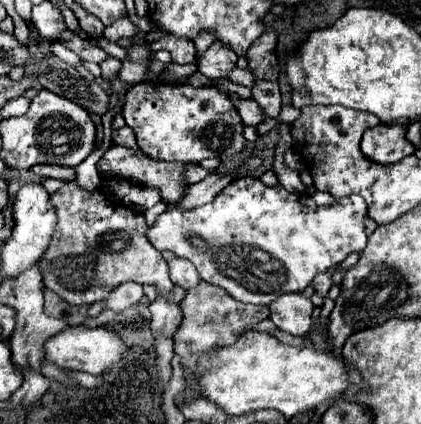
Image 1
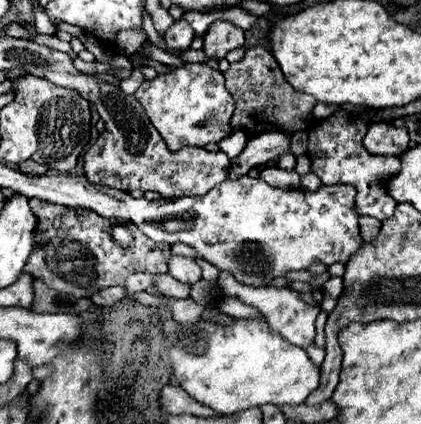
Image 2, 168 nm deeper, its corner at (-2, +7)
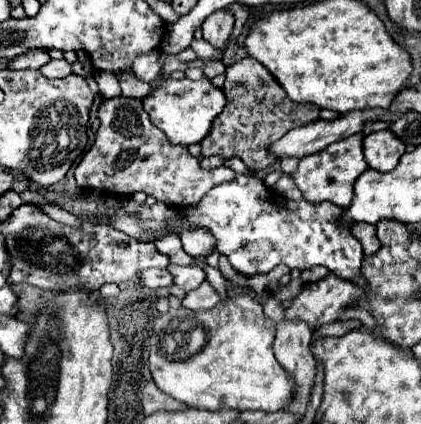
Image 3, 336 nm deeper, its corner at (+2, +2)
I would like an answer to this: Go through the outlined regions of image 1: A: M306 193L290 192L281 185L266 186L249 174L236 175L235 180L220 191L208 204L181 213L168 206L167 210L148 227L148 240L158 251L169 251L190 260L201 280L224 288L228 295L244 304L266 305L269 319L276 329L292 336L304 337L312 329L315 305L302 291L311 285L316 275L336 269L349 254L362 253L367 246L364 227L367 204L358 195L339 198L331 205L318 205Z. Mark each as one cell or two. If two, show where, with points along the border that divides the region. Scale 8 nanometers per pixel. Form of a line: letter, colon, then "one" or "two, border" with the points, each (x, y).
A: two, border (301, 293), (282, 293), (268, 306)

